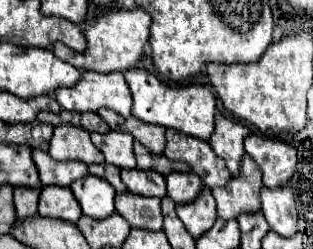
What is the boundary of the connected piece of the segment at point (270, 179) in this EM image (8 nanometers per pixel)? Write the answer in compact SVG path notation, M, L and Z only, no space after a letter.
M250 134L244 140L246 152L256 160L268 188L284 186L296 172L296 148L278 138Z

